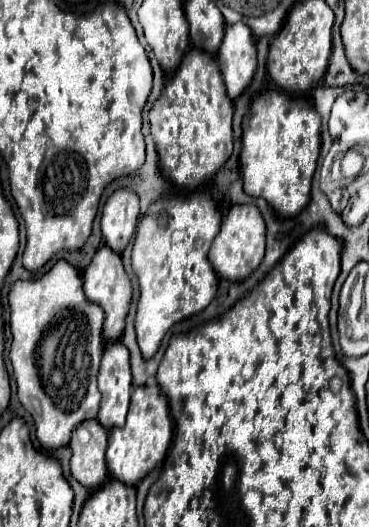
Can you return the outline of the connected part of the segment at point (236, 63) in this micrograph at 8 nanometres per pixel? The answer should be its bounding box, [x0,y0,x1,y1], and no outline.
[217,23,257,97]

